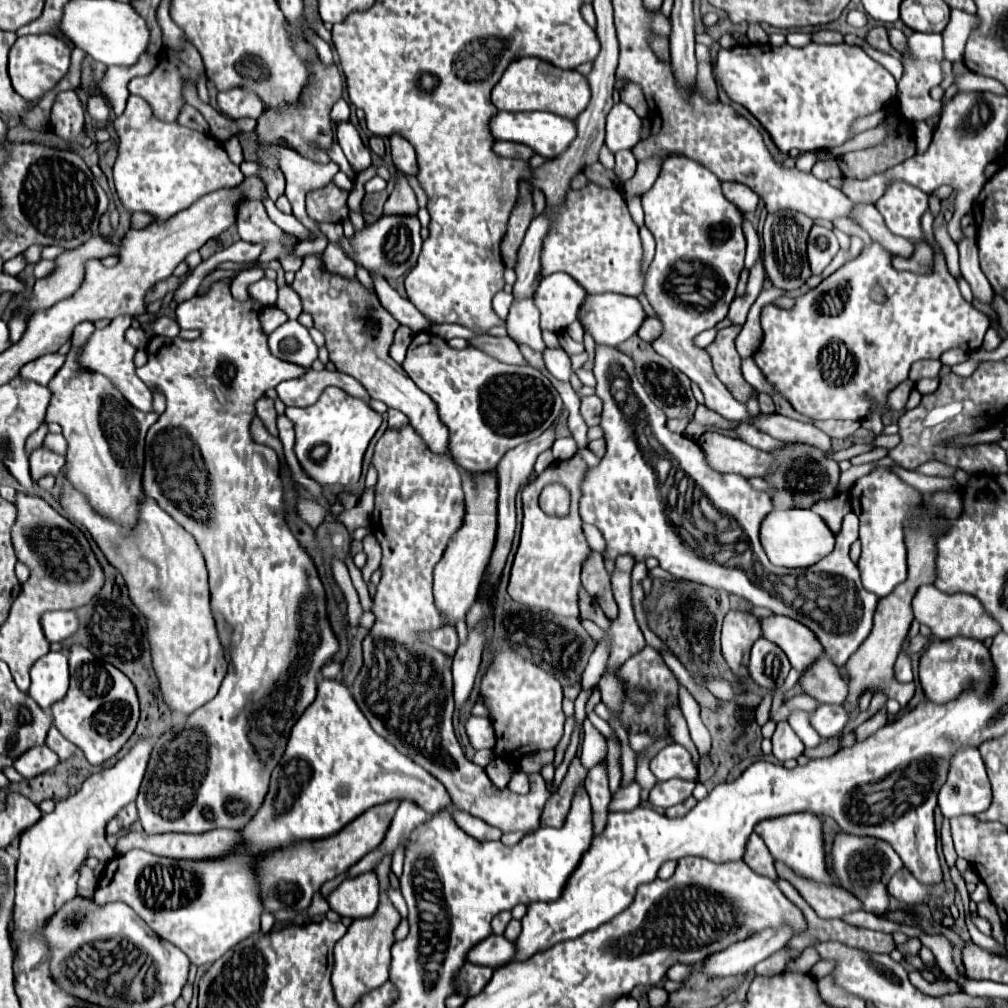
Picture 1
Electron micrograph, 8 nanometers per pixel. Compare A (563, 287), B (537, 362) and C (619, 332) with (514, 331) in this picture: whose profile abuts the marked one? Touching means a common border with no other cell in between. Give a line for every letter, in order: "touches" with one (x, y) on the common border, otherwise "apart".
A: touches (539, 312)
B: touches (530, 347)
C: apart

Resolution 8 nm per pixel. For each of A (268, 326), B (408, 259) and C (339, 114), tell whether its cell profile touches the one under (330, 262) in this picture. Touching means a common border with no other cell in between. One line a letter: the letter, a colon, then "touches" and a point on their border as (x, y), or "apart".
A: apart
B: touches (346, 253)
C: apart

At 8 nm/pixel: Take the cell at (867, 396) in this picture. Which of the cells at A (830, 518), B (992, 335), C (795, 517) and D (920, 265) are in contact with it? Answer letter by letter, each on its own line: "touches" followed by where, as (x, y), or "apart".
A: apart
B: touches (983, 336)
C: apart
D: touches (911, 270)

